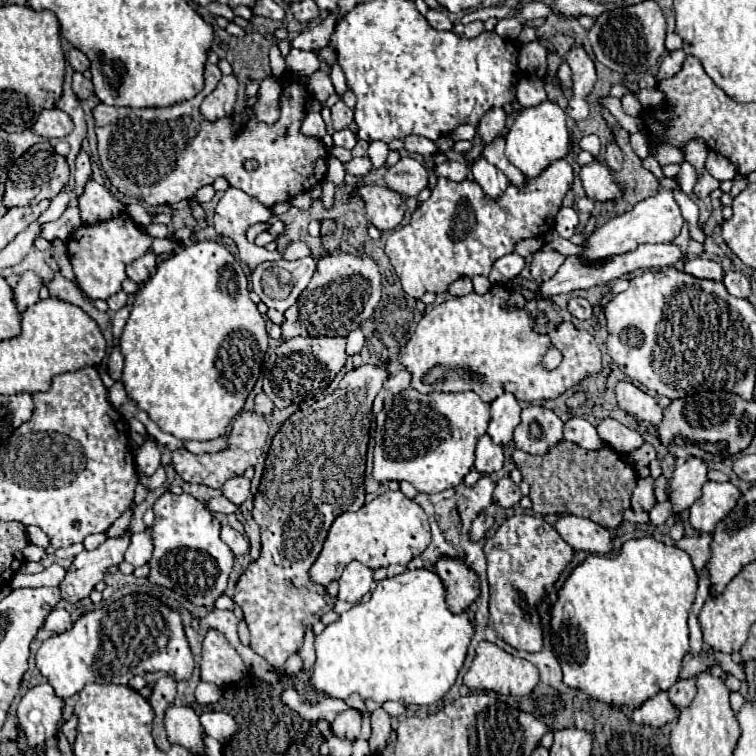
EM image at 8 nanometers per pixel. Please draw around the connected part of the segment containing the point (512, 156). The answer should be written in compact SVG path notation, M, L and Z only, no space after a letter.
M550 100L524 108L506 134L506 156L528 178L538 176L550 162L564 158L568 150L570 134L566 128L566 112Z

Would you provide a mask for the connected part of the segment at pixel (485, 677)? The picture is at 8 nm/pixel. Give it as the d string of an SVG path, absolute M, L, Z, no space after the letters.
M480 642L476 650L476 658L470 670L464 674L464 684L470 690L494 690L498 694L512 694L512 696L526 696L538 684L538 670L524 658L516 658L492 642Z

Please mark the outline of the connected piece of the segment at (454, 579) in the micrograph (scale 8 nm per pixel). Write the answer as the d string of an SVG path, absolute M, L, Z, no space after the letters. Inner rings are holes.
M442 556L438 558L434 570L448 588L448 608L452 608L452 612L462 612L480 594L480 578L464 562L464 558Z

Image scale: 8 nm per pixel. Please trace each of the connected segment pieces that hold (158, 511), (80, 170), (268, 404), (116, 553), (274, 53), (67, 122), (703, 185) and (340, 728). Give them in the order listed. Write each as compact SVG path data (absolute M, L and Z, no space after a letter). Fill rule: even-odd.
M162 494L154 504L154 554L150 560L150 580L180 592L196 606L212 608L214 600L224 594L234 564L234 554L220 540L220 522L202 502L190 494Z
M80 150L80 154L76 156L76 174L74 174L74 194L76 196L80 196L80 192L82 192L82 188L84 188L84 184L86 184L86 180L88 180L90 174L92 174L92 170L90 170L90 158L88 158L88 154L84 150Z
M260 392L258 396L256 396L256 408L254 408L256 412L260 412L260 414L270 414L272 410L274 410L274 404L272 404L272 400L264 394L264 392Z
M128 528L122 536L108 538L96 550L80 552L72 566L66 572L66 578L60 582L60 590L64 592L64 600L78 602L86 598L92 588L104 578L110 566L118 566L124 560L124 552L130 544L132 530Z
M276 44L270 46L270 66L272 66L272 74L274 74L274 76L280 76L280 74L286 70L284 58L280 56L280 50L278 50Z
M52 108L52 110L44 110L40 112L36 124L32 126L34 134L44 136L44 138L64 138L72 132L72 120L66 112Z
M702 168L702 176L700 176L700 180L698 180L698 184L694 186L694 196L696 198L706 198L712 190L716 190L720 186L720 182L716 180L716 178L712 178L708 172L706 172L706 168Z
M348 708L336 716L332 722L332 732L340 738L356 740L360 738L360 724L362 724L362 714L356 708Z

